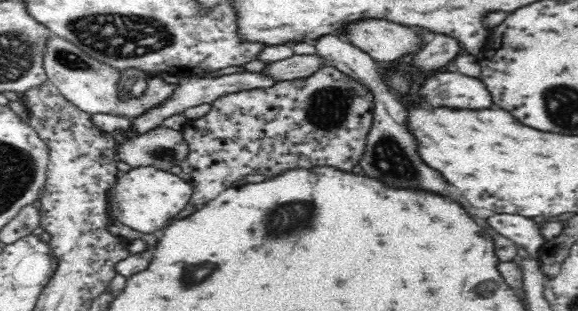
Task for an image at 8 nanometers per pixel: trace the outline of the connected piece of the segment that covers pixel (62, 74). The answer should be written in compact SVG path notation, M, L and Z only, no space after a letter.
M53 34L44 36L44 38L46 39L44 70L48 82L53 84L69 103L83 112L91 115L101 112L101 114L112 114L131 119L169 100L173 90L176 89L176 84L165 83L159 74L153 74L145 78L147 87L141 96L129 94L127 99L120 98L117 93L119 92L119 80L123 74L119 73L117 69L95 60L93 56L89 56L78 46L60 36Z

